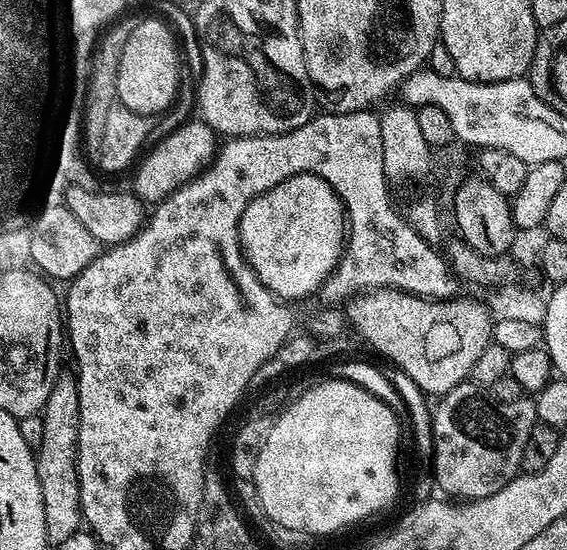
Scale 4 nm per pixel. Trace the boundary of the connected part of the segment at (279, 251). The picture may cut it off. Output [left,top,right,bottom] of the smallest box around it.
[239,174,343,300]

